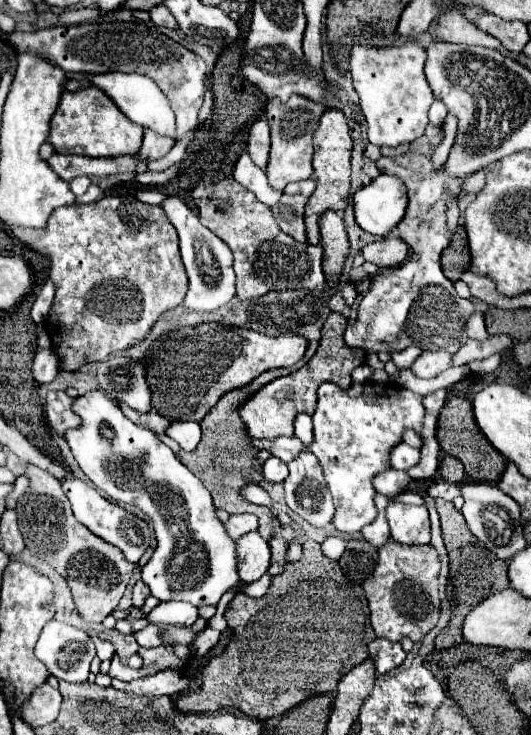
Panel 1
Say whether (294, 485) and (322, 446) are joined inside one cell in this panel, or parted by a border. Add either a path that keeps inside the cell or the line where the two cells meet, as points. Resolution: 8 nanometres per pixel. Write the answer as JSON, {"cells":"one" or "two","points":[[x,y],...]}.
{"cells":"two","points":[[288,463],[304,451],[309,451],[312,455],[316,456],[332,499],[334,499],[336,512],[332,522]]}

